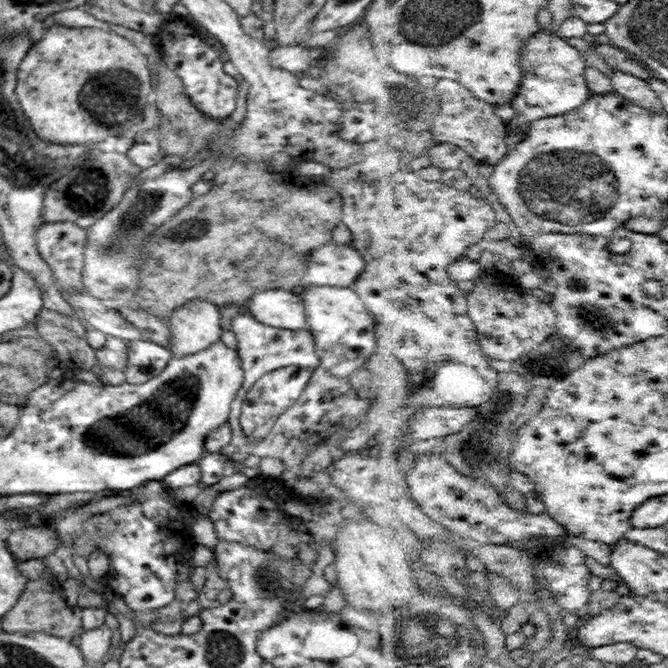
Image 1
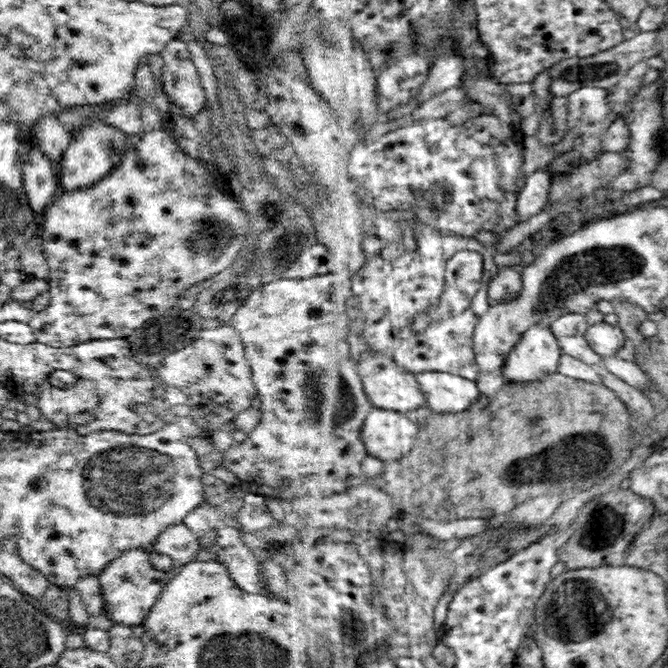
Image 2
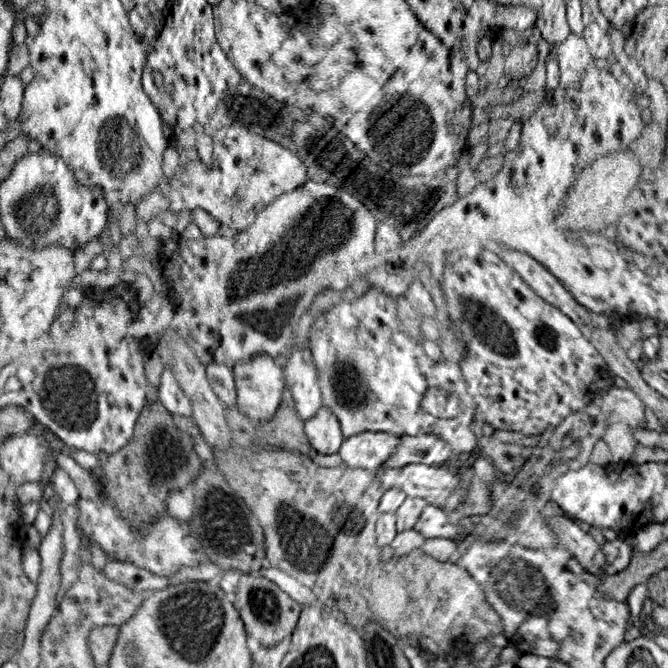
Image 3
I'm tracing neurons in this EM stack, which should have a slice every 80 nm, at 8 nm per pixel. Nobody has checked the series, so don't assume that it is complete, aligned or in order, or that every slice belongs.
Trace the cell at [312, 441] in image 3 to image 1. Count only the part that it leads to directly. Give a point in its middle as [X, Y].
[282, 309]

